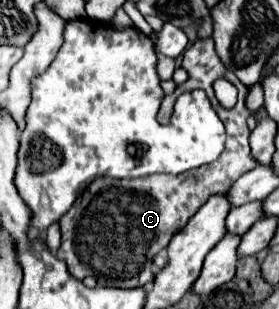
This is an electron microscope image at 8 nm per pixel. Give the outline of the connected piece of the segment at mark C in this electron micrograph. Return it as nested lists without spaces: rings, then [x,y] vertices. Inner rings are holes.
[[[212,38],[196,40],[190,48],[186,48],[182,58],[182,68],[188,70],[188,80],[182,86],[164,97],[157,120],[167,125],[173,114],[176,99],[184,90],[202,88],[222,124],[226,126],[226,148],[212,164],[198,168],[196,172],[186,172],[180,176],[144,176],[136,180],[112,180],[108,176],[96,178],[72,204],[72,208],[60,220],[62,230],[62,246],[58,248],[58,258],[68,264],[68,272],[82,280],[86,276],[96,276],[100,286],[116,286],[116,288],[142,288],[152,282],[152,258],[168,246],[168,240],[174,232],[186,226],[186,222],[196,214],[196,210],[212,196],[220,192],[228,192],[228,188],[242,176],[244,172],[256,166],[250,156],[248,136],[250,130],[246,120],[252,116],[252,110],[246,106],[248,88],[222,64],[218,54],[214,52]],[[218,78],[230,80],[238,88],[238,104],[232,110],[226,110],[218,104],[212,82]]]

